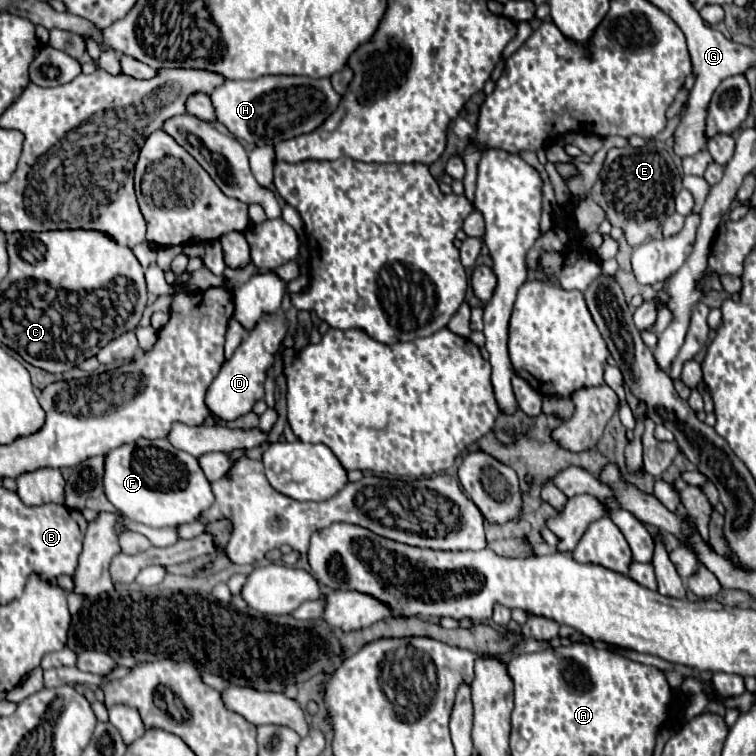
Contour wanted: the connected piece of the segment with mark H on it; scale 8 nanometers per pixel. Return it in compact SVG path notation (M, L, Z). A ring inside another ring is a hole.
M261 76L257 80L225 80L213 90L211 102L217 120L225 124L237 138L255 142L257 146L273 146L281 140L295 138L315 130L339 102L339 94L327 78L307 76Z

